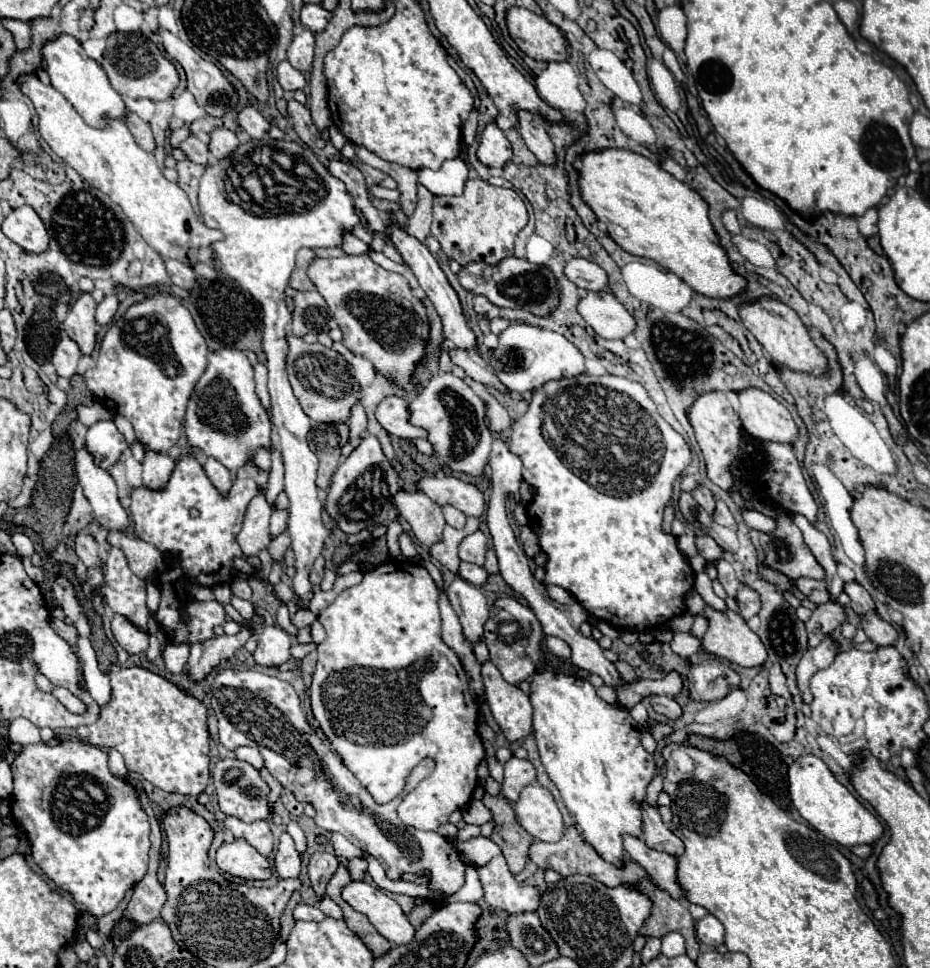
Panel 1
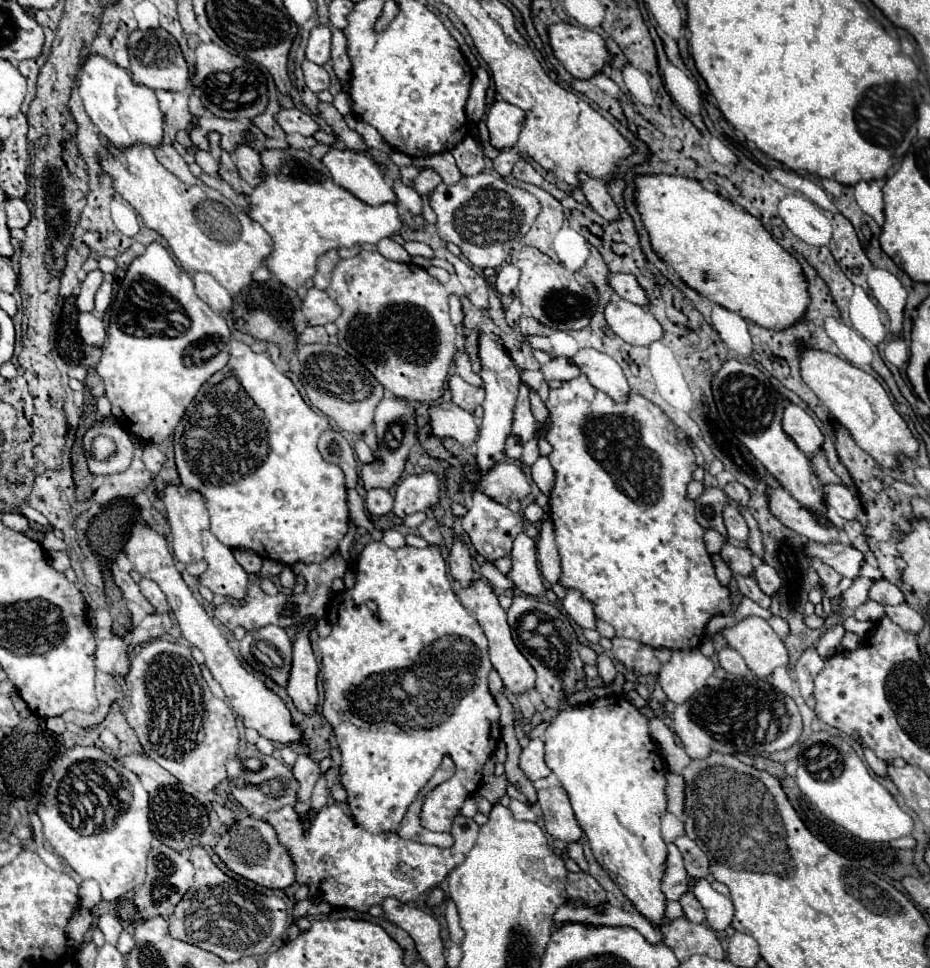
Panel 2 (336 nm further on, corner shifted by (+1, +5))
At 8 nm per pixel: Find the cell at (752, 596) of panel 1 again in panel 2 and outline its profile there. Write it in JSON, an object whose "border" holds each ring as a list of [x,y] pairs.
{"border":[[[763,562],[763,564],[759,564],[759,566],[755,568],[753,578],[757,580],[759,588],[761,588],[767,596],[773,596],[773,594],[777,592],[779,584],[781,584],[781,578],[777,576],[775,568],[771,568],[771,566],[769,566],[769,564],[765,564],[765,562]]]}

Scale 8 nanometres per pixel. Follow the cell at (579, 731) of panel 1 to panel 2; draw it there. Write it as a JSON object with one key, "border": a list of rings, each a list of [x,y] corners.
{"border":[[[605,696],[591,704],[569,706],[561,710],[543,734],[545,762],[559,778],[569,796],[573,814],[585,832],[589,846],[601,868],[619,884],[619,890],[631,904],[653,924],[661,924],[665,912],[665,896],[659,888],[665,872],[667,846],[661,838],[661,816],[665,810],[665,774],[667,766],[649,736],[647,718],[625,698]]]}

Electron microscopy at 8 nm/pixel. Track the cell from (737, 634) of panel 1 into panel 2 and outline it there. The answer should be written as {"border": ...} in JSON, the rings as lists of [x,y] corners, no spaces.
{"border":[[[759,616],[743,618],[735,626],[723,628],[719,634],[743,656],[749,670],[759,678],[769,676],[779,666],[787,666],[783,640]]]}

